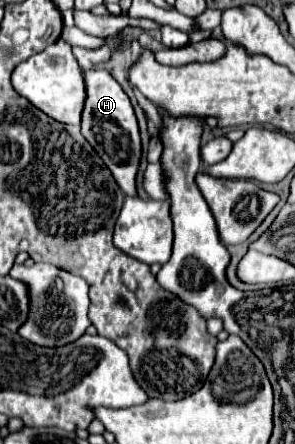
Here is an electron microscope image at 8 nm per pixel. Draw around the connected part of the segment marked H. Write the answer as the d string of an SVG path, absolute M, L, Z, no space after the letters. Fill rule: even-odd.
M106 69L84 71L86 83L86 101L82 111L82 135L94 147L94 151L102 157L106 167L112 171L116 183L124 191L124 195L136 195L136 173L140 165L140 133L134 117L134 109L130 105L128 95L122 91L118 81Z

